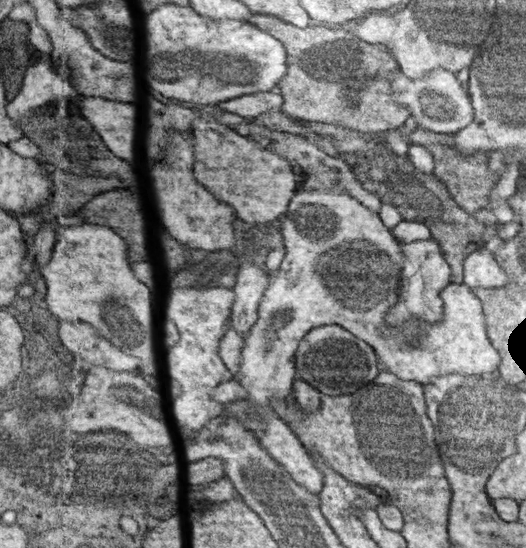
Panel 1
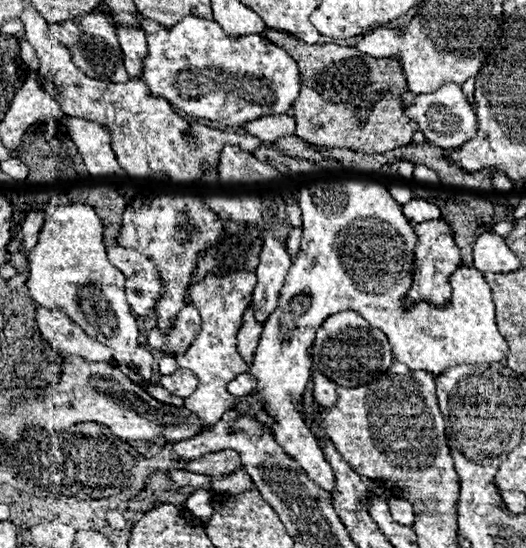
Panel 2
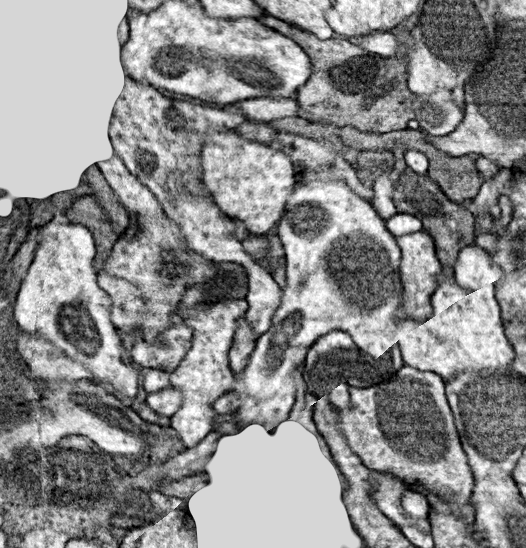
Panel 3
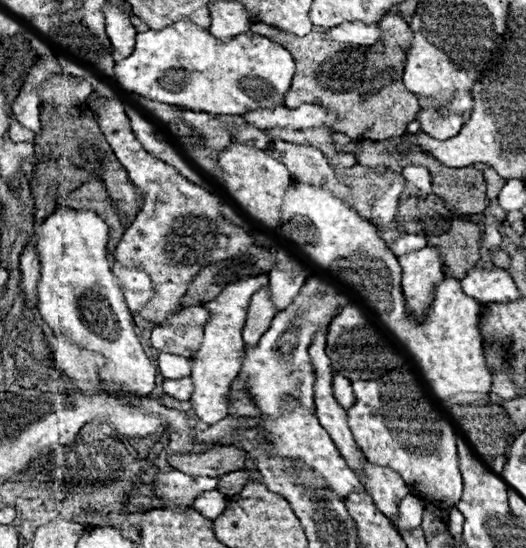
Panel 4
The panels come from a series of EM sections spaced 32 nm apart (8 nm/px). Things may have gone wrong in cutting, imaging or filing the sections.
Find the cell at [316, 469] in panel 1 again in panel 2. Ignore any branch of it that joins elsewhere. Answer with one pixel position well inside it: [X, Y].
[356, 250]

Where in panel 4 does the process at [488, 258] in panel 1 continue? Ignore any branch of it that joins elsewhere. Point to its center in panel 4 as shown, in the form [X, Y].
[496, 285]

